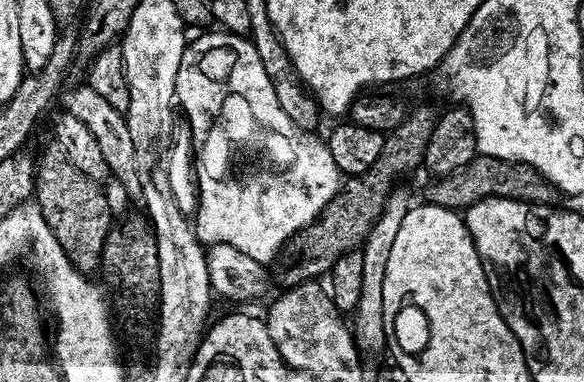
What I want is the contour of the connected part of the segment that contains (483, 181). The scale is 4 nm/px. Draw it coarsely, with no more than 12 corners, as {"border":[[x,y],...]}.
{"border":[[477,155],[432,179],[427,204],[466,211],[501,197],[559,206],[560,190],[523,165]]}

